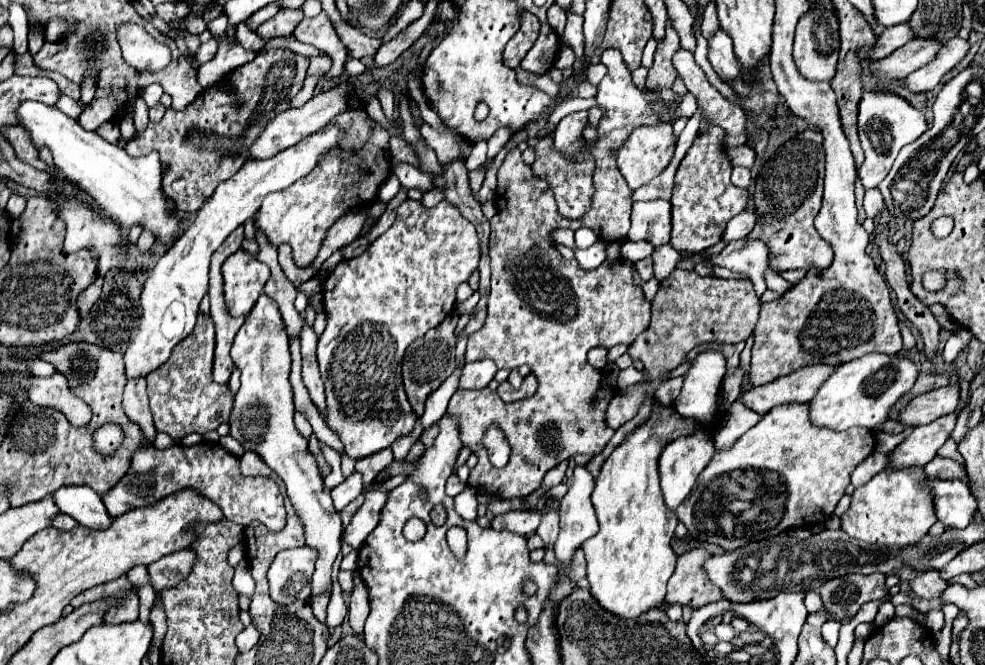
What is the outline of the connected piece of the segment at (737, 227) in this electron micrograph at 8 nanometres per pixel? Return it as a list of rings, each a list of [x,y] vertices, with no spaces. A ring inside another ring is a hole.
[[[743,211],[743,213],[735,215],[723,231],[723,241],[729,243],[729,241],[735,241],[735,239],[743,239],[753,229],[755,221],[757,221],[755,211]]]

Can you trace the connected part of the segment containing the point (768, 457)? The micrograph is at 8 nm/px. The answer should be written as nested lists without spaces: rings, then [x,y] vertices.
[[[781,405],[761,417],[761,421],[741,435],[729,449],[715,449],[709,467],[701,471],[693,495],[675,511],[677,519],[687,527],[689,537],[721,545],[727,551],[753,541],[775,537],[793,527],[823,523],[833,513],[837,501],[845,495],[853,469],[873,453],[875,437],[865,427],[853,427],[841,433],[813,427],[809,421],[809,405]]]

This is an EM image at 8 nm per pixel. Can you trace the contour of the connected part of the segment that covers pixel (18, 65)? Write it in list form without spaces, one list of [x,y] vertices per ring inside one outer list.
[[[27,51],[25,55],[15,55],[15,73],[17,75],[41,75],[41,69],[33,65],[33,57]]]

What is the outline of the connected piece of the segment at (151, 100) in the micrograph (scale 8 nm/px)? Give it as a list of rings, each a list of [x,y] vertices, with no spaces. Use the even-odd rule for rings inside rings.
[[[155,83],[149,85],[149,87],[145,87],[145,89],[141,91],[141,97],[147,101],[149,107],[153,107],[155,103],[159,103],[161,95],[163,95],[163,89],[161,89],[161,85],[155,85]]]

